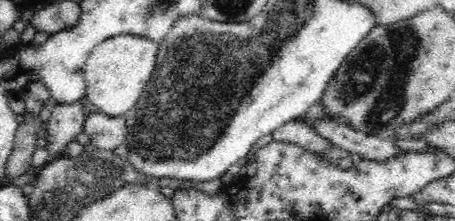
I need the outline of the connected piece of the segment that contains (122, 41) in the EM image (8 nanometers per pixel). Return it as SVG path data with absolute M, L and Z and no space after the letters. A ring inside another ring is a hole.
M116 35L97 44L85 61L86 96L99 112L119 117L134 105L156 69L159 44L136 35Z

